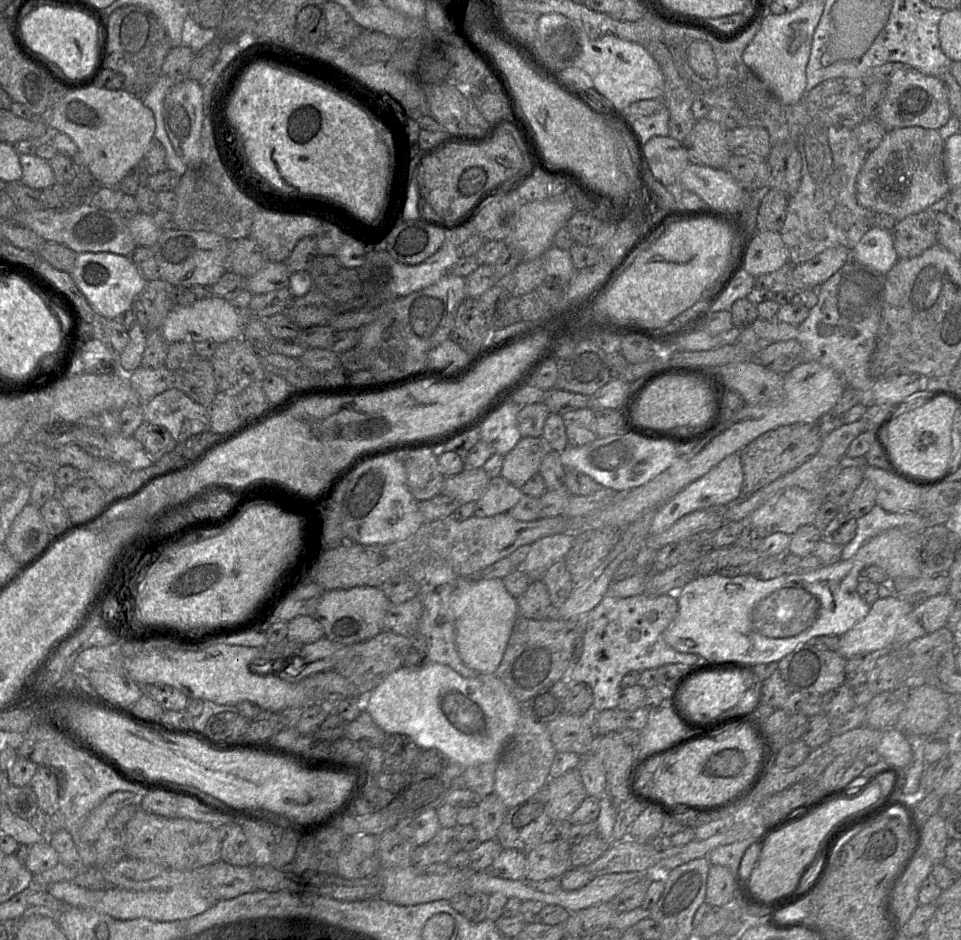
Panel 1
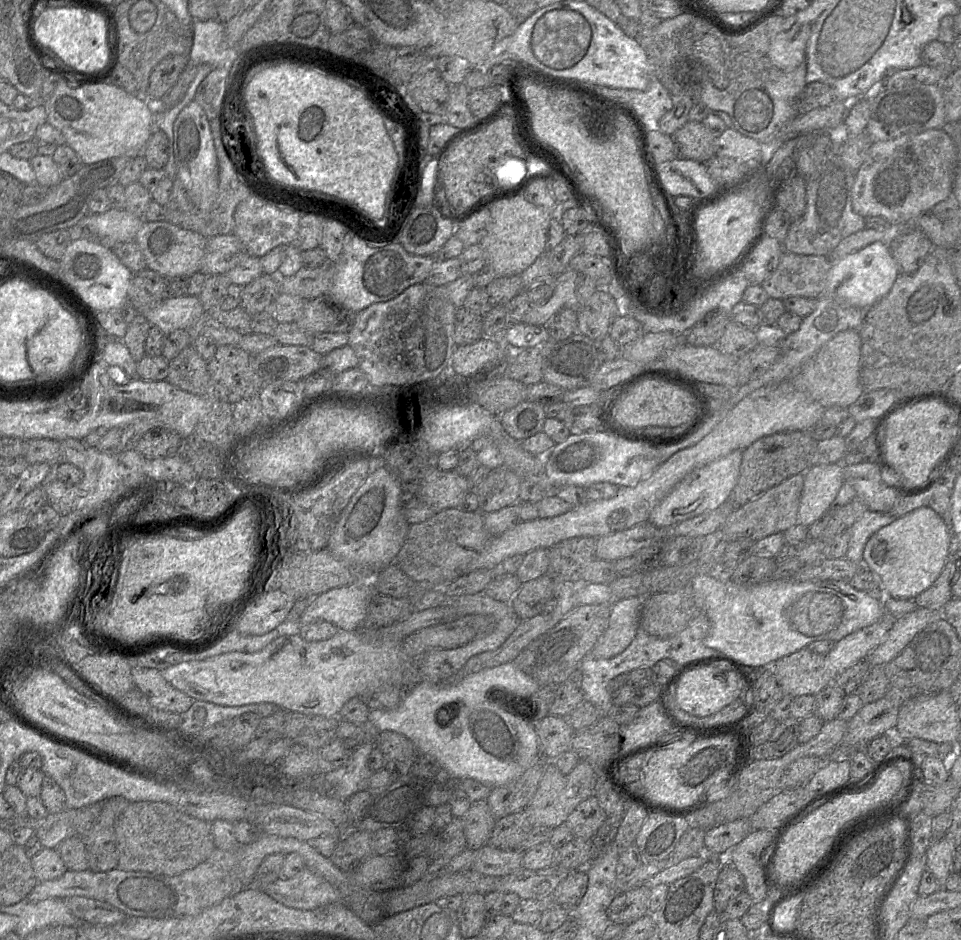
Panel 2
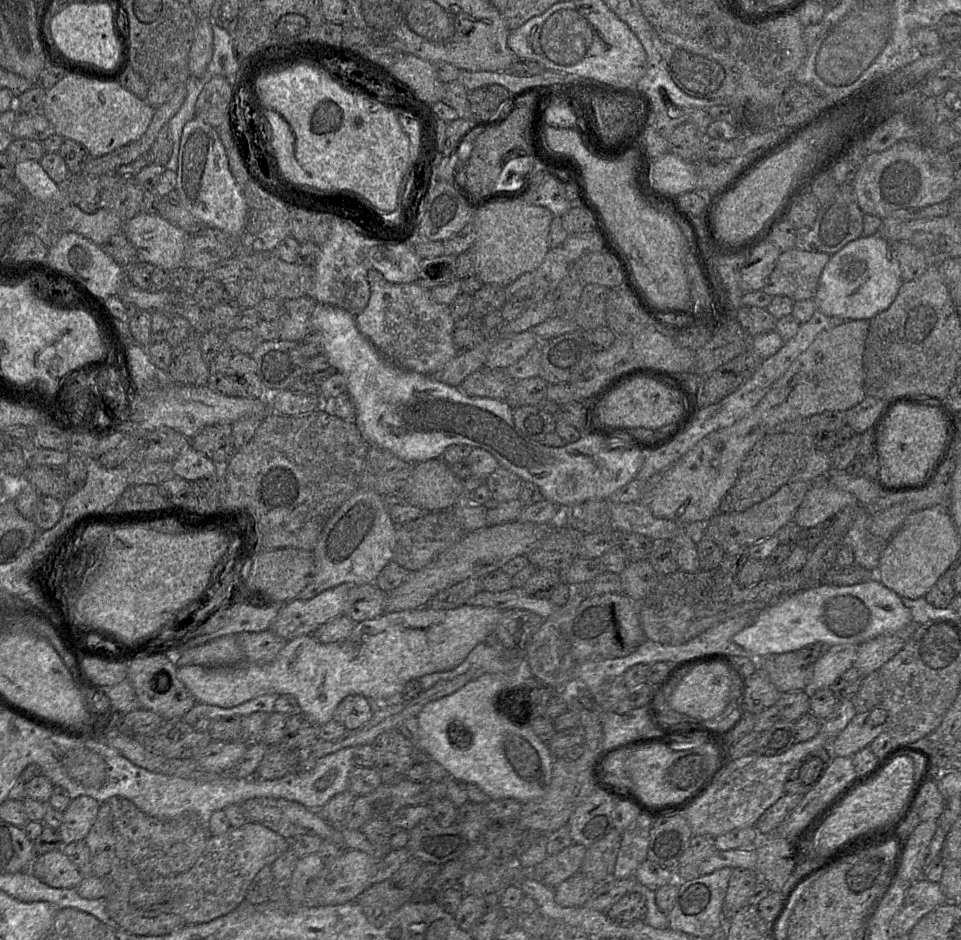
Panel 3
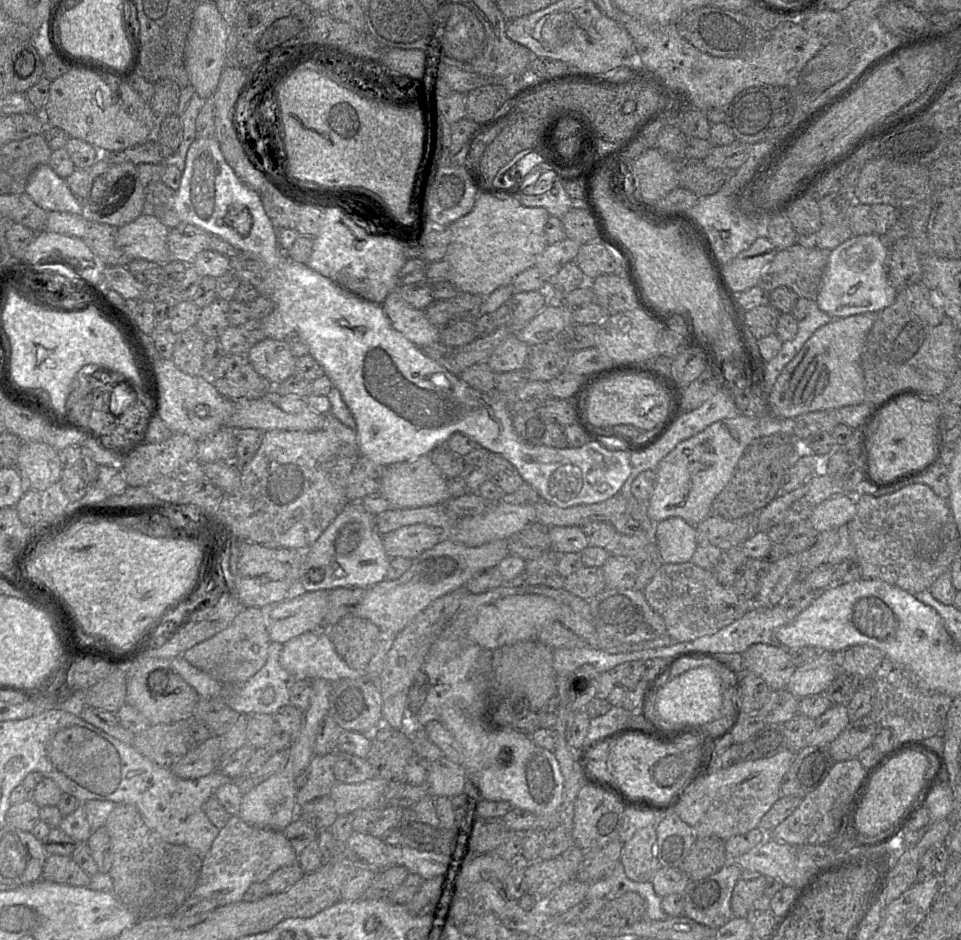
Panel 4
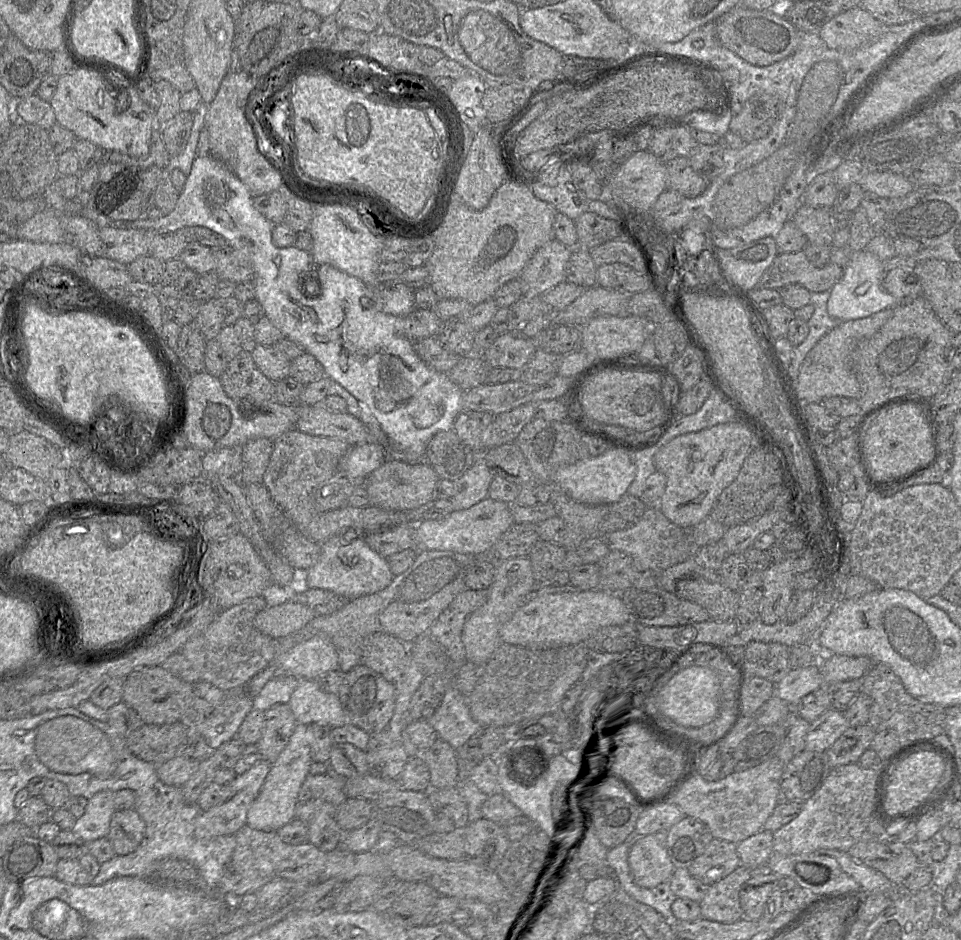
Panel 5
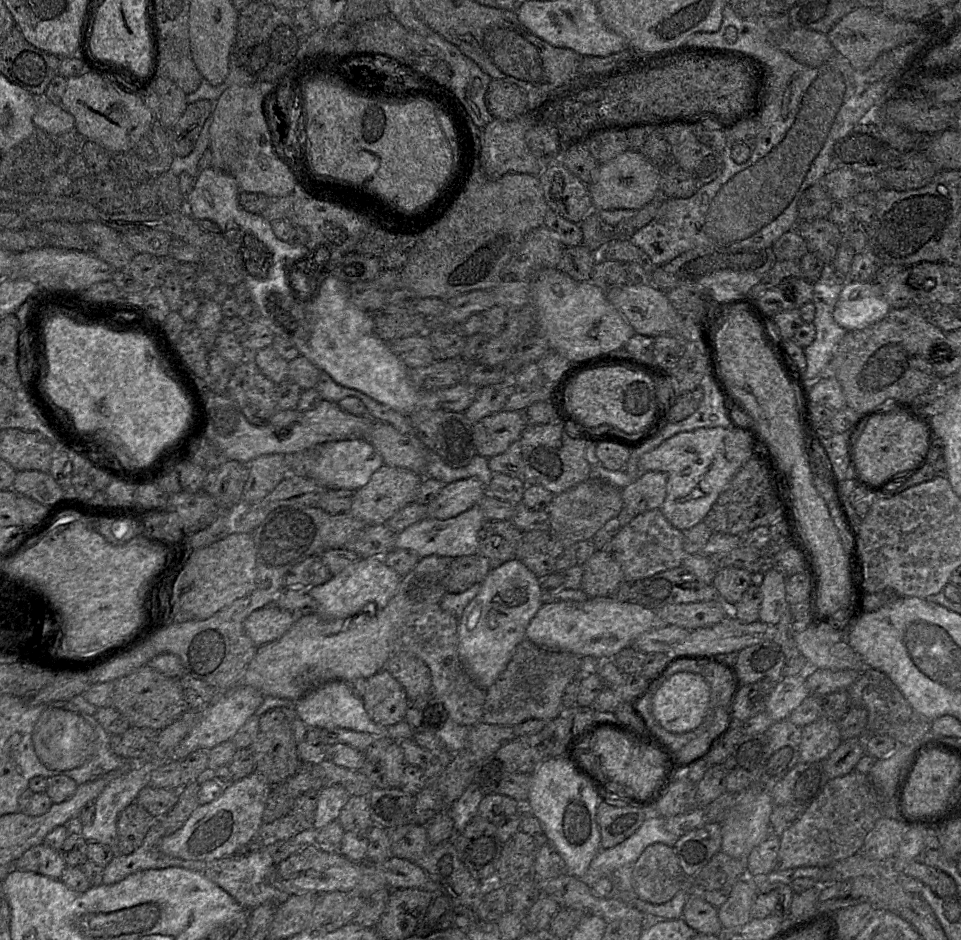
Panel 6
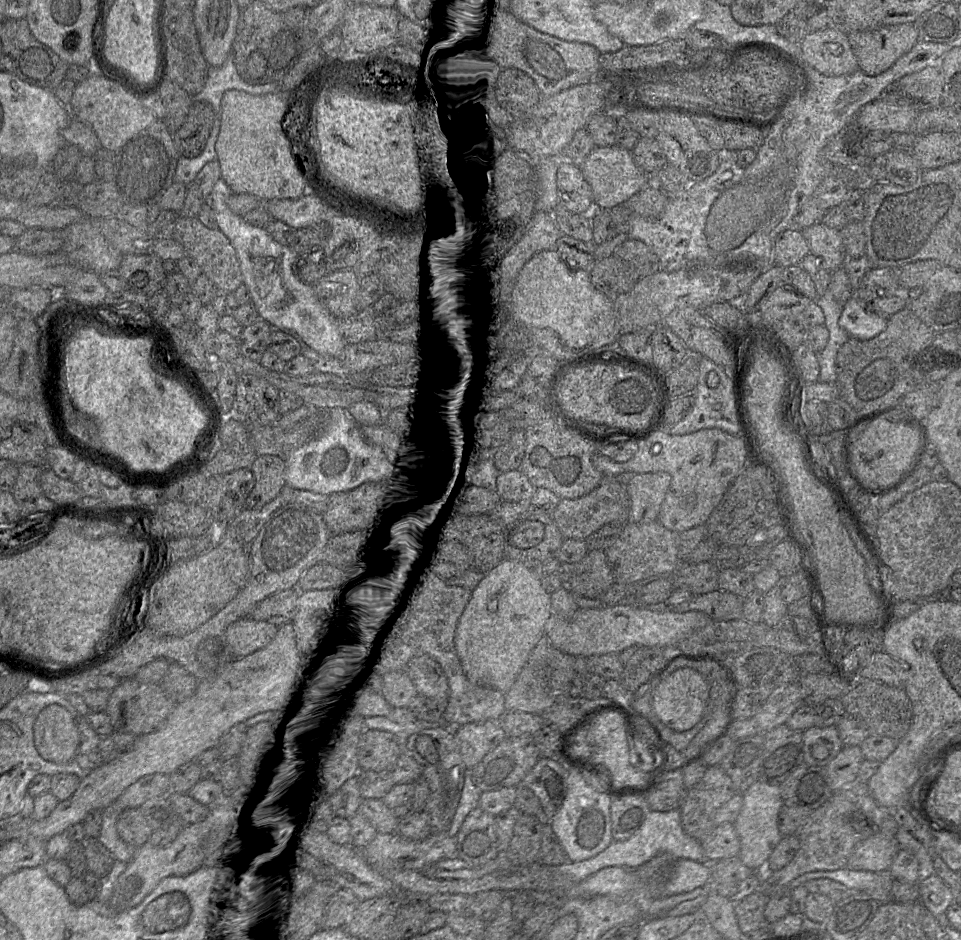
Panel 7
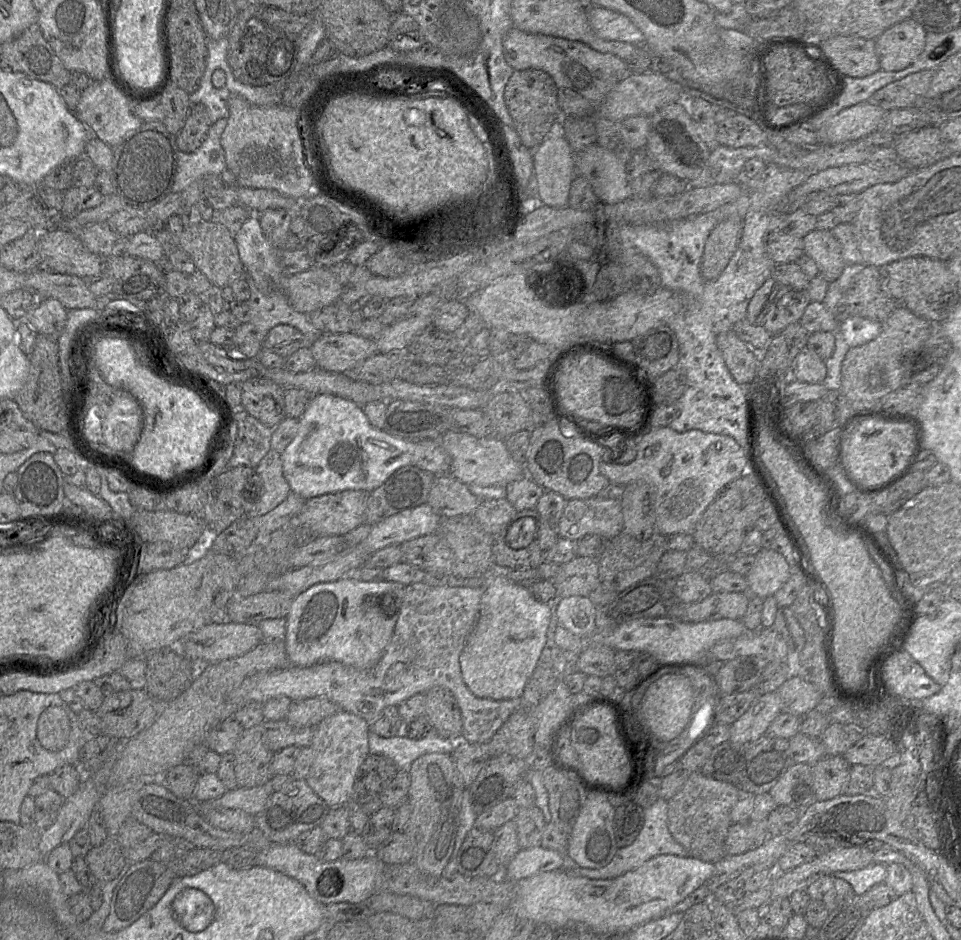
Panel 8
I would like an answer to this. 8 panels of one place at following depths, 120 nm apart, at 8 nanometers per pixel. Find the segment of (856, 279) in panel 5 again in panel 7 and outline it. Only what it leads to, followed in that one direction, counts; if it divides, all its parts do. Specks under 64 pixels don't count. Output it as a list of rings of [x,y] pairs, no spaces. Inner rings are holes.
[[[853,295],[843,305],[838,323],[850,338],[869,340],[885,330],[887,319],[867,309]]]

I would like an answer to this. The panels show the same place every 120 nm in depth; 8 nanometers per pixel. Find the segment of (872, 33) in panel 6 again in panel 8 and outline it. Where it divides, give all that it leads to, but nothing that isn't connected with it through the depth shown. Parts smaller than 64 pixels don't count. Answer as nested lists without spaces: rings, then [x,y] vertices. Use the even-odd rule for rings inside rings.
[[[909,18],[901,21],[875,39],[875,50],[880,69],[900,71],[911,65],[925,47],[927,32]]]

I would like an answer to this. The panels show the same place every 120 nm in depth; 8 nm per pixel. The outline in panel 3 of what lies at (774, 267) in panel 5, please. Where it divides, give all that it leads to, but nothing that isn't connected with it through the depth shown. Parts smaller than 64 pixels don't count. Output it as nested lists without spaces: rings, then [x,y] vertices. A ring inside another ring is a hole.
[[[792,248],[780,253],[763,290],[774,296],[787,296],[794,302],[814,299],[819,280],[831,255]]]

